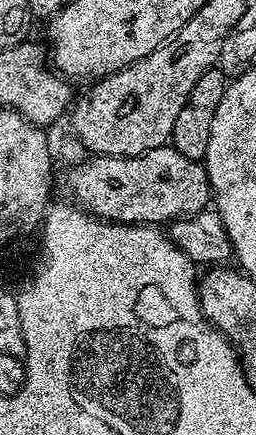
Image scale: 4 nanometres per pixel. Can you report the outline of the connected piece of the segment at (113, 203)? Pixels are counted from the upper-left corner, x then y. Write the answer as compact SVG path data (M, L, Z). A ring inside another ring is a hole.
M170 145L150 149L139 156L96 154L87 158L66 168L63 191L74 206L97 219L132 225L167 225L185 215L208 210L212 202L206 166L198 159L177 153Z

